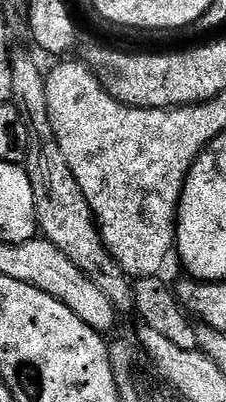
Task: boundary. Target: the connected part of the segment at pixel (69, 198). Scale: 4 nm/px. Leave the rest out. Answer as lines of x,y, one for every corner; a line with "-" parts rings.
34,142
27,154
25,170
30,177
30,184
33,185
35,211
38,213
42,236
57,245
59,251
65,253
88,275
97,287
109,296
115,306
121,309
125,305
128,306
132,302
132,282
100,237
91,206
81,193
58,143

